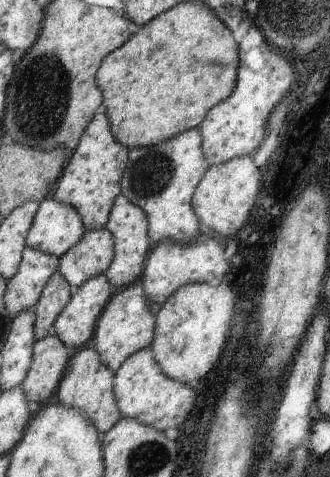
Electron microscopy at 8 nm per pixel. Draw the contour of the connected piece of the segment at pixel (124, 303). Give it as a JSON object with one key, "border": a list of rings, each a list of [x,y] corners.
{"border":[[[141,281],[115,295],[98,320],[94,336],[94,348],[99,353],[102,362],[115,374],[127,359],[143,349],[151,348],[155,340],[157,315],[151,310],[150,302]]]}

